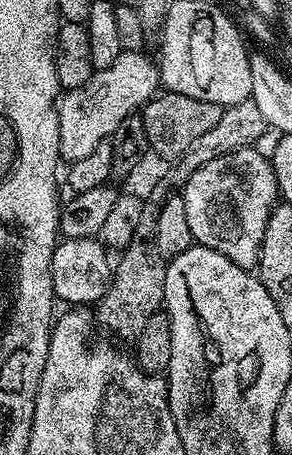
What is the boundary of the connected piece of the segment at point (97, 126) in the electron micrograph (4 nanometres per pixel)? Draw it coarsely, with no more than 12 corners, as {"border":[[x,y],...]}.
{"border":[[123,51],[58,96],[62,162],[91,155],[158,92],[158,62]]}

